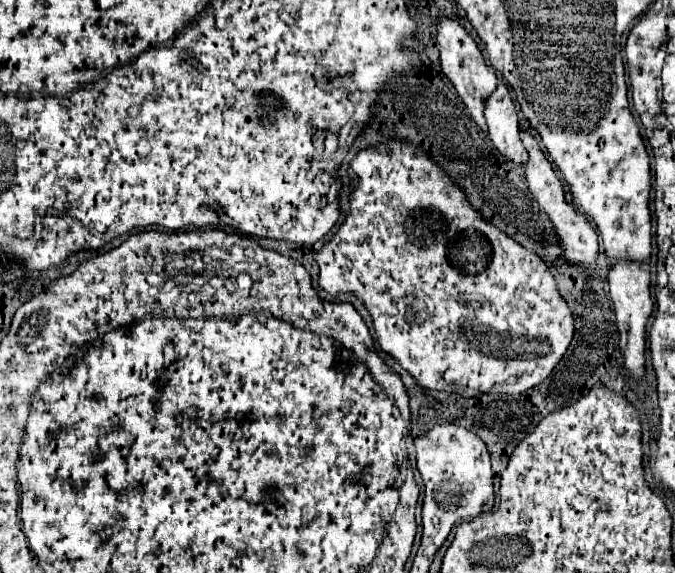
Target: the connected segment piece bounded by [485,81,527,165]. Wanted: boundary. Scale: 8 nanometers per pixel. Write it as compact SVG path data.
M503 81L495 89L495 93L487 99L485 119L489 125L489 139L499 149L499 153L517 165L525 165L527 151L521 143L519 117L517 117L513 99L509 95L509 89Z

